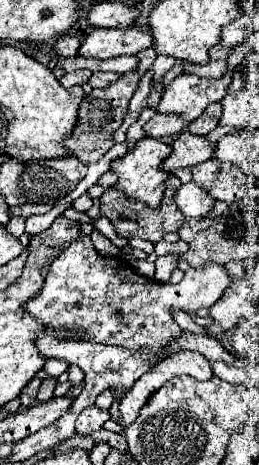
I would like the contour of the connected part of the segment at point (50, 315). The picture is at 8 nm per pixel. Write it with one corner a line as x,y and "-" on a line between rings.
81,233
49,267
43,287
31,301
23,303
23,309
35,317
47,329
79,329
83,341
115,345
129,351
147,349
149,353
163,357
173,355
169,349
179,339
181,329
173,319
173,311
197,311
199,307
211,307
217,303
225,289
231,285
223,265
211,263
203,269
189,269
181,283
157,283
139,275
121,257
101,255
89,235

